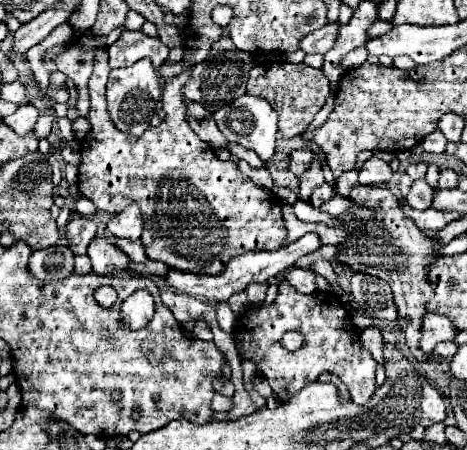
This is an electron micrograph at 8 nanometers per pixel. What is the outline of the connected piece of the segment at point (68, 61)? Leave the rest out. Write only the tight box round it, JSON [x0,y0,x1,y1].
[52,41,106,115]

